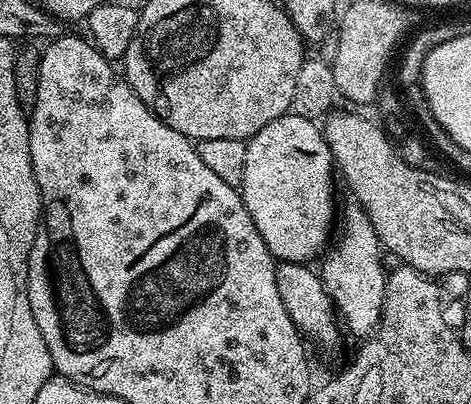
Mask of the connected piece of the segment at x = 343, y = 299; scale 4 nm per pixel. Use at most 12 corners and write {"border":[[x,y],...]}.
{"border":[[350,204],[320,277],[341,325],[362,340],[382,318],[388,267]]}

